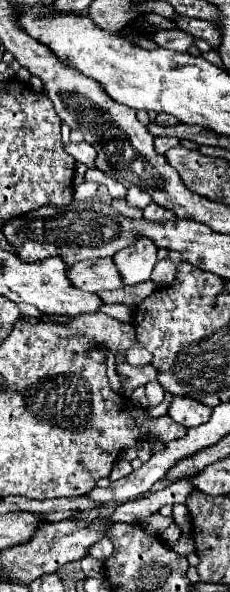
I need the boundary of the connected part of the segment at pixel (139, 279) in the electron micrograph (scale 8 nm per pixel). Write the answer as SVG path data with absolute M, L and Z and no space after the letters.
M140 238L134 246L124 248L122 252L114 254L112 260L122 276L124 286L134 286L152 280L152 268L156 264L158 248L148 240Z

